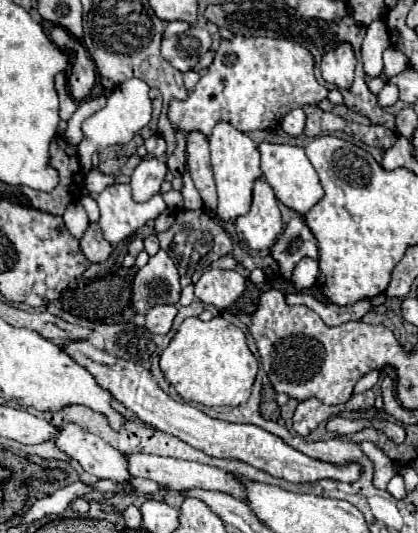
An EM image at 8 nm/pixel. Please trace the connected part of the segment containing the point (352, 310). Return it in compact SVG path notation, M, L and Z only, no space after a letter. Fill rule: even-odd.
M287 294L285 300L289 304L305 304L309 306L313 312L317 312L321 316L321 320L327 326L341 326L345 322L351 320L361 320L373 306L369 300L361 300L353 306L337 306L337 304L323 304L317 298L309 296L309 294Z

